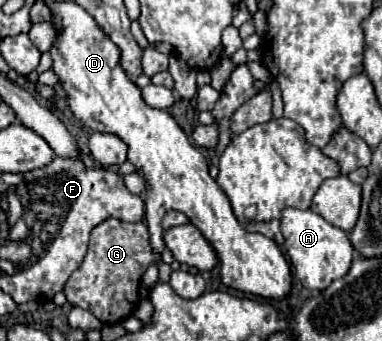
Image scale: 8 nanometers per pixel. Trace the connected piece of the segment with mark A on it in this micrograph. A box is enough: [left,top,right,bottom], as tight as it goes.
[280,208,354,290]

